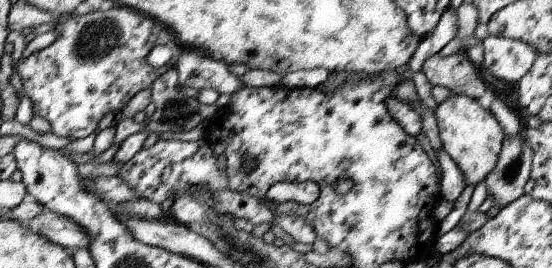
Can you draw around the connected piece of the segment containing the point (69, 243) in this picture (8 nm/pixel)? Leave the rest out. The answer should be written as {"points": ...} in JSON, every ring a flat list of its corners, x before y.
{"points":[[45,209,39,216,35,216,28,226,31,232,41,234,43,238,47,238,53,244,59,244,63,248,89,250,89,234,81,228,81,224,75,224,75,220,71,220,67,216]]}

